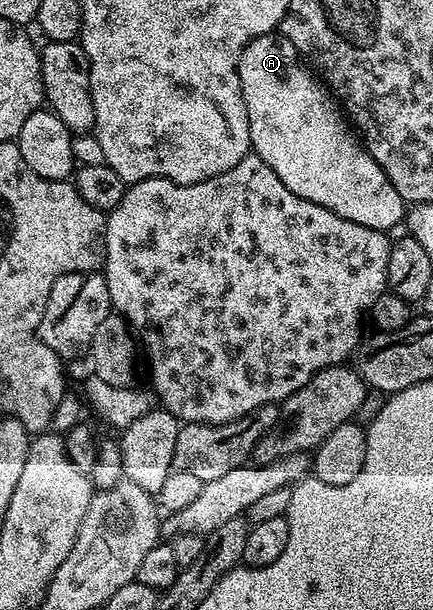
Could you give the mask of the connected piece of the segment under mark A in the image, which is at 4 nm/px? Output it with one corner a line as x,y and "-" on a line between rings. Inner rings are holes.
280,32
253,38
247,48
243,48
237,71
243,92
243,104
247,108
252,153
258,154
265,161
267,168
271,168
271,172
275,172
275,176
283,180
288,190
295,192
295,196
311,200
311,204
319,204
355,224
363,224
367,228
382,232
390,232
400,222
402,225
406,221
406,202
399,196
399,192
395,192
383,168
379,168
377,161
365,149
362,139
347,121
334,95
327,89
324,81
306,65
291,40
287,40

